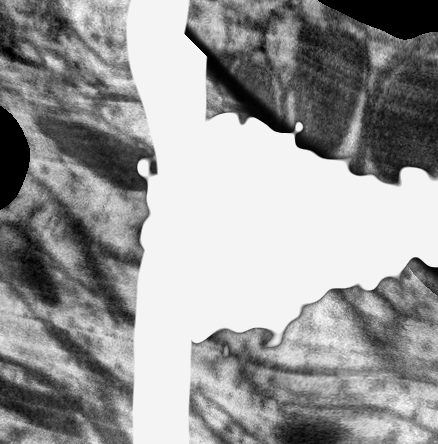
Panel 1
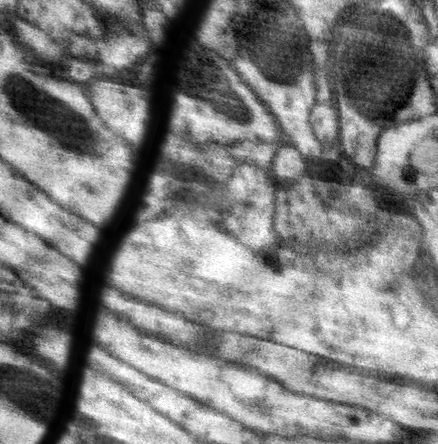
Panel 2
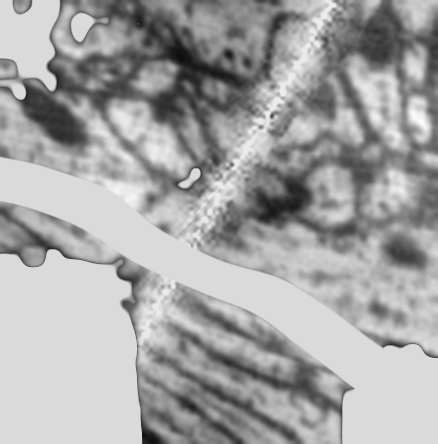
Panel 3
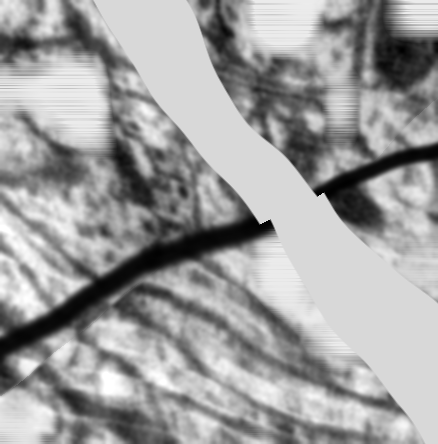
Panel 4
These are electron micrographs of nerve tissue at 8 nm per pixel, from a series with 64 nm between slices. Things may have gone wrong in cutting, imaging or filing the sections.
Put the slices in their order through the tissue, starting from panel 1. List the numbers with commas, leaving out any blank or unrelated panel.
1, 2, 3, 4

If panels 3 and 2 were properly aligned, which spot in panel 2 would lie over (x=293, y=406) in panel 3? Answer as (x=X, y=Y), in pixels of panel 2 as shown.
(x=224, y=381)

